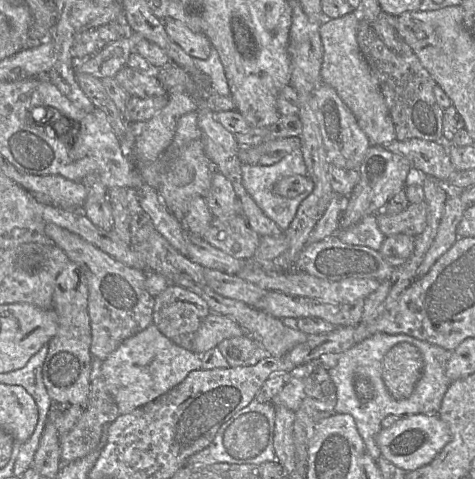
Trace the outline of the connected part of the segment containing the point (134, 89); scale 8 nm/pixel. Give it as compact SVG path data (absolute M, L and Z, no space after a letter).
M126 65L114 77L130 96L148 98L169 95L159 83L154 70L143 72Z

